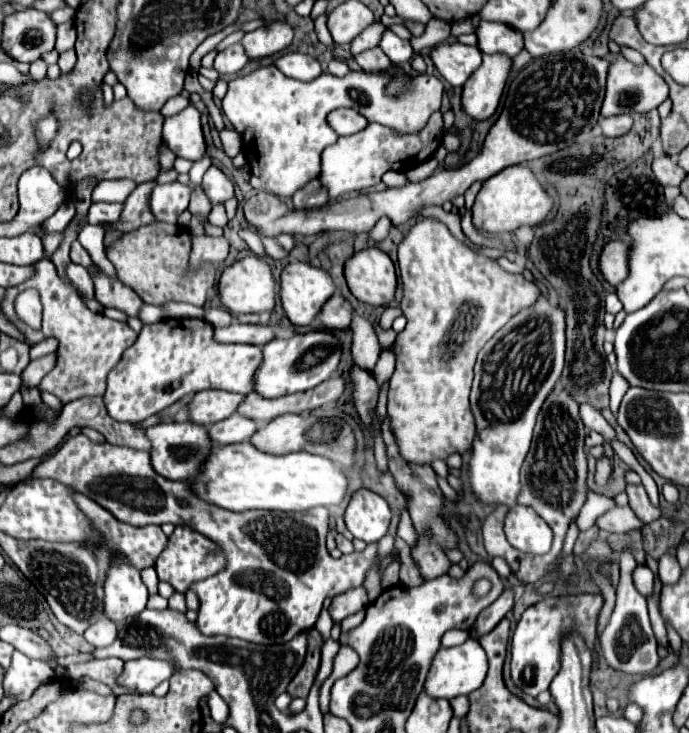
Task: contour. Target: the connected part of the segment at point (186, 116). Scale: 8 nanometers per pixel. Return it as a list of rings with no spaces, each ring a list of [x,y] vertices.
[[[188,104],[182,112],[164,120],[162,140],[168,148],[190,162],[200,160],[206,154],[206,142],[200,126],[200,112],[194,104]]]

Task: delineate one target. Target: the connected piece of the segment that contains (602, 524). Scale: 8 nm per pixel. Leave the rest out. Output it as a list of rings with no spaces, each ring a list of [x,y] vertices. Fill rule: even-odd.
[[[630,506],[624,508],[610,508],[598,518],[598,528],[614,534],[628,534],[636,528],[640,528],[640,520],[632,512]]]

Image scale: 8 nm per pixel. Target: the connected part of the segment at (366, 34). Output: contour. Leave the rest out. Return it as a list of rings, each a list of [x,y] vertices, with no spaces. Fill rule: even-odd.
[[[374,20],[368,28],[364,28],[364,32],[360,32],[360,36],[356,36],[356,40],[352,40],[352,54],[360,54],[364,50],[378,46],[382,34],[384,34],[384,24],[380,20]]]

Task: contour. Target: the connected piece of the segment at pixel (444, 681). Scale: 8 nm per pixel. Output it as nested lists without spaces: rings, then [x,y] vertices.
[[[468,638],[460,646],[440,648],[440,652],[432,658],[432,664],[430,664],[430,670],[428,670],[428,676],[426,676],[424,690],[432,698],[452,700],[452,698],[456,698],[460,694],[470,694],[476,688],[480,688],[482,682],[484,682],[486,670],[488,670],[488,660],[486,660],[484,648],[478,644],[478,640]]]

